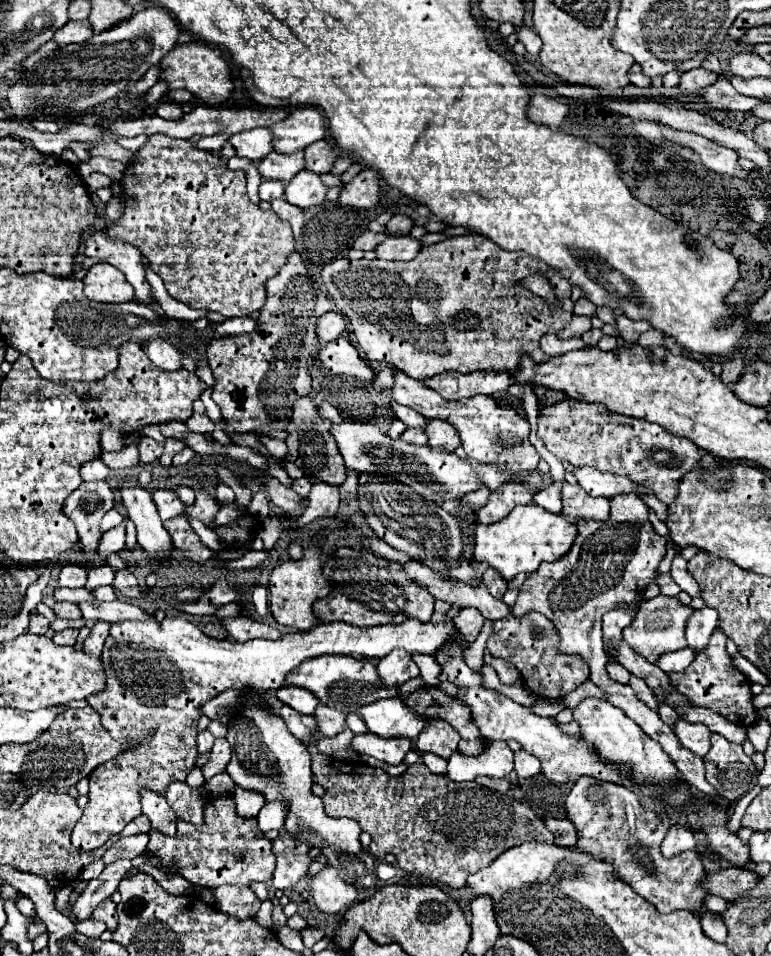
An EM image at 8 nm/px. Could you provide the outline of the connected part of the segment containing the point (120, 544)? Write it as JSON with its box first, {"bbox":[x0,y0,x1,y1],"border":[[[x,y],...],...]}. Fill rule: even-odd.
{"bbox":[100,518,128,554],"border":[[[124,518],[124,522],[120,524],[120,526],[116,526],[116,528],[112,528],[112,530],[108,530],[108,532],[104,532],[102,534],[102,540],[100,540],[100,552],[104,554],[110,554],[110,552],[120,552],[122,548],[124,548],[124,538],[126,538],[126,520],[128,518]]]}

